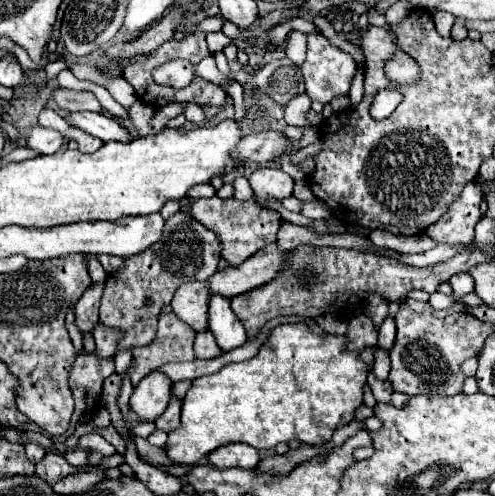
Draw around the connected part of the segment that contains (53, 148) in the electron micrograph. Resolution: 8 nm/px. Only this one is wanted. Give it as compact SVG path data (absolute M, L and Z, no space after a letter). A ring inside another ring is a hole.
M32 126L30 134L26 138L26 146L32 150L38 150L42 154L54 154L64 146L64 136L58 130L42 128L42 126Z

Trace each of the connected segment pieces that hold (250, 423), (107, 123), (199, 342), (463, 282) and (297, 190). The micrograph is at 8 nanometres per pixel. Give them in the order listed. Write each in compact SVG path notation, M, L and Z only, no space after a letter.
M280 324L272 330L268 344L246 362L226 364L210 376L192 380L182 402L182 424L168 434L168 458L174 464L192 466L204 460L212 450L232 442L244 442L258 450L274 448L280 442L298 440L302 444L322 446L332 440L332 432L354 420L356 408L362 404L364 384L370 366L360 360L360 352L346 350L348 338L326 334L318 324Z
M74 112L68 116L68 122L76 128L100 138L102 142L118 140L118 142L132 142L132 136L126 132L124 126L120 126L114 118L108 118L98 112Z
M198 332L194 340L194 354L196 358L214 358L220 356L222 350L210 332Z
M462 272L462 274L452 276L452 278L450 278L450 284L452 284L452 288L454 288L454 294L452 294L454 300L458 300L458 298L464 296L464 294L474 292L474 280L472 280L472 276L470 276L468 272Z
M306 181L296 182L292 194L298 198L298 200L302 200L302 202L316 199Z

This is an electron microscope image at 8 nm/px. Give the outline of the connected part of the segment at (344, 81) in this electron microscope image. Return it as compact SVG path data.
M310 34L308 58L302 66L310 100L328 104L334 96L348 94L356 68L358 66L350 54L332 46L322 34Z

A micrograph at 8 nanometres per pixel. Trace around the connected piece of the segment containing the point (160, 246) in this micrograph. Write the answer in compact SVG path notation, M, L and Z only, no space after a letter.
M172 214L164 222L162 236L178 236L178 242L172 238L162 238L144 252L124 258L124 266L106 278L104 294L100 300L100 322L122 334L118 350L132 350L136 346L152 344L158 328L158 314L166 304L170 304L174 292L186 282L208 280L218 268L222 250L220 242L214 232L210 232L198 220L184 218L174 232Z

